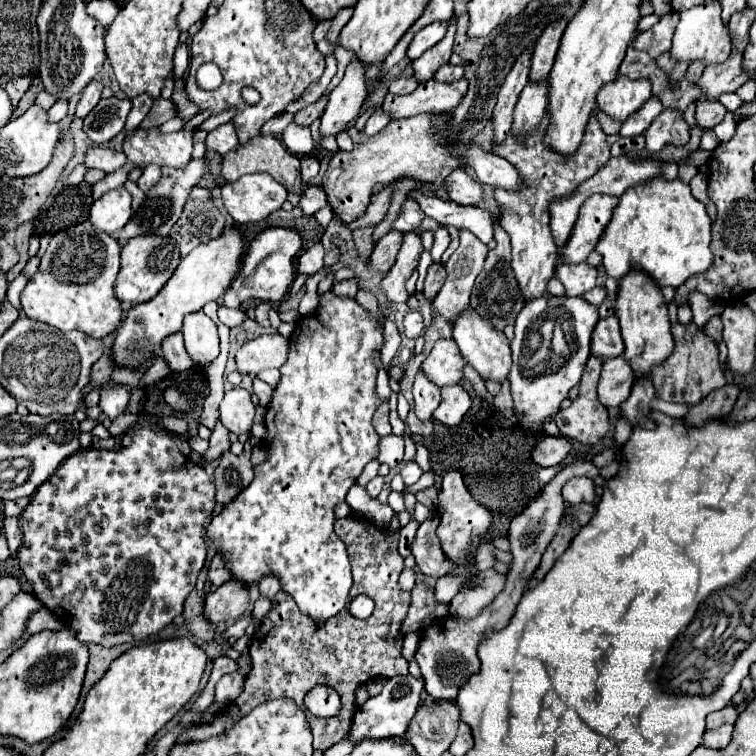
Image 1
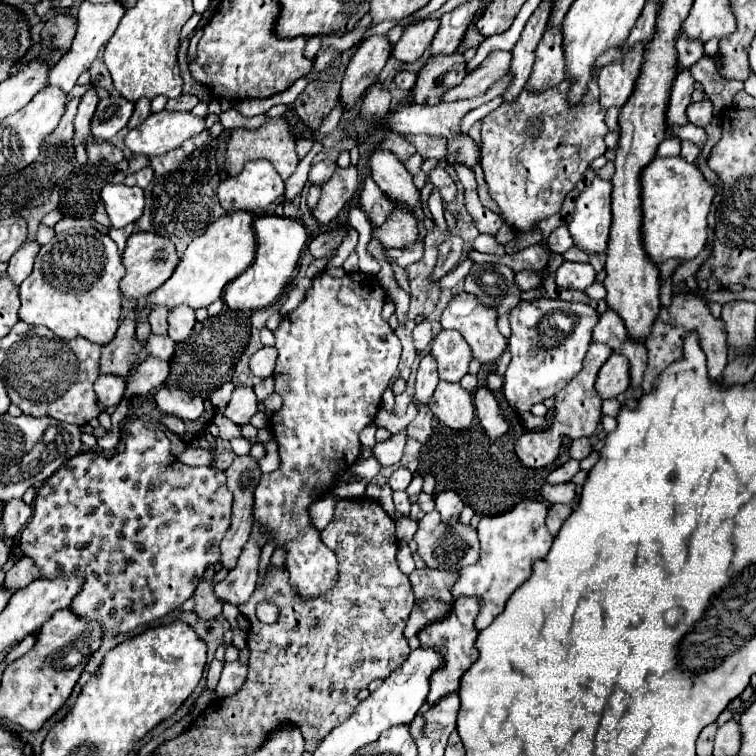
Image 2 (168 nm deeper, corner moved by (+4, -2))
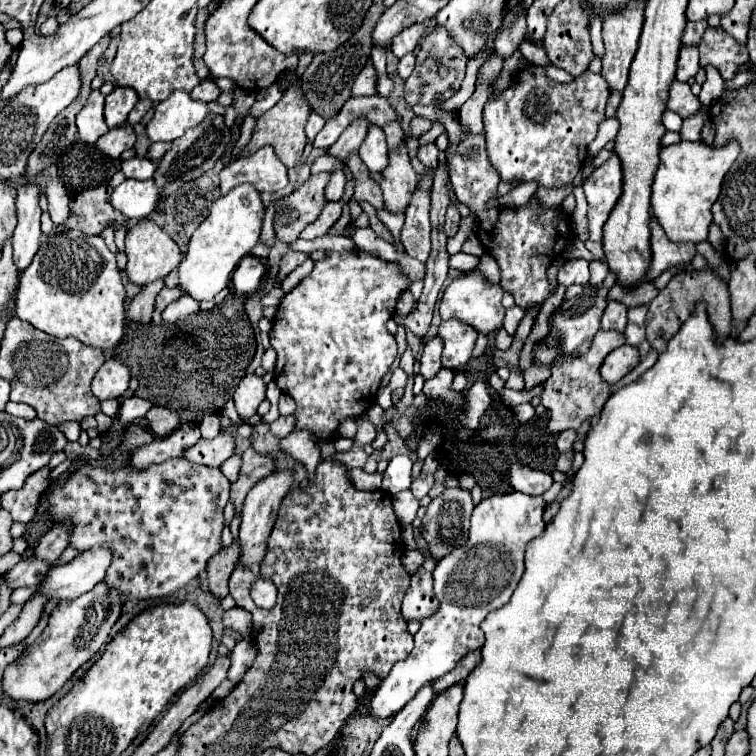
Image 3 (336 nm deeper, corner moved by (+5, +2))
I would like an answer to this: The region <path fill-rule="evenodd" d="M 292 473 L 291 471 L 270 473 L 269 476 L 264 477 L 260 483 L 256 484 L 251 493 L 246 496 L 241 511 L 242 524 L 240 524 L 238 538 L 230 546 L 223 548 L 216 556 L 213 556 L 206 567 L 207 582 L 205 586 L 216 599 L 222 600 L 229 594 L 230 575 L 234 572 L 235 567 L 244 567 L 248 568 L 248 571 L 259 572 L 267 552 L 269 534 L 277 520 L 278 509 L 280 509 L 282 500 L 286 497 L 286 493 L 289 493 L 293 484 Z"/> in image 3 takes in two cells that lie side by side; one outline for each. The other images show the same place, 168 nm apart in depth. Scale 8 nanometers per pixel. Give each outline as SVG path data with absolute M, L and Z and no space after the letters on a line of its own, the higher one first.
M280 471L279 473L270 473L264 477L260 483L252 488L251 493L246 496L244 507L241 511L240 533L237 543L240 543L240 557L237 561L239 567L248 568L248 571L258 573L260 565L263 564L267 552L269 534L272 532L274 523L277 520L278 509L280 509L282 500L289 493L293 484L293 472Z
M236 540L223 548L209 560L206 567L206 589L216 599L222 600L229 594L230 575L237 567L237 561L240 557L240 543Z

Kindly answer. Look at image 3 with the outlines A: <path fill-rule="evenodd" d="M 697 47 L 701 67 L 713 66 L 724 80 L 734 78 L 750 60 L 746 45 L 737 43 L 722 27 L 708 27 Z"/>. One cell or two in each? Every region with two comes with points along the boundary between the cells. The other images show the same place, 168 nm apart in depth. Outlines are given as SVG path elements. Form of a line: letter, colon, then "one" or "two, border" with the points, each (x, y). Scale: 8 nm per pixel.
A: one

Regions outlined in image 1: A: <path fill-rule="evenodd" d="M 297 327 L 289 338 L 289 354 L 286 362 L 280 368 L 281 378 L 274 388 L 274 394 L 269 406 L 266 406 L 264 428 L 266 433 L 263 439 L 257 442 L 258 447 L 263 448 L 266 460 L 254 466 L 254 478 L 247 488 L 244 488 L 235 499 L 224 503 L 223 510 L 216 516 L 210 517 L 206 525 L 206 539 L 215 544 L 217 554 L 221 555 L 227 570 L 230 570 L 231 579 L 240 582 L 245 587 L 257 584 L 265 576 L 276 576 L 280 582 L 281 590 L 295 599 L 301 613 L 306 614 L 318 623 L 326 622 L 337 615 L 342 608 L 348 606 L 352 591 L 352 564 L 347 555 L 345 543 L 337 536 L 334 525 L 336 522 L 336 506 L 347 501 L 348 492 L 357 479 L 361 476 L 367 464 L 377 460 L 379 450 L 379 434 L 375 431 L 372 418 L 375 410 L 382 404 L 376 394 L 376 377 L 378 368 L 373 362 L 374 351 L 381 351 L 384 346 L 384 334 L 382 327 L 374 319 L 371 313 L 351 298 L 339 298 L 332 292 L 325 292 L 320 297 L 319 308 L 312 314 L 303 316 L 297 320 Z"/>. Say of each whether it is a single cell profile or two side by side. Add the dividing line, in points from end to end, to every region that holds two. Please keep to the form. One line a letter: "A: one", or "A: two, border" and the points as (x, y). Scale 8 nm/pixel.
A: one

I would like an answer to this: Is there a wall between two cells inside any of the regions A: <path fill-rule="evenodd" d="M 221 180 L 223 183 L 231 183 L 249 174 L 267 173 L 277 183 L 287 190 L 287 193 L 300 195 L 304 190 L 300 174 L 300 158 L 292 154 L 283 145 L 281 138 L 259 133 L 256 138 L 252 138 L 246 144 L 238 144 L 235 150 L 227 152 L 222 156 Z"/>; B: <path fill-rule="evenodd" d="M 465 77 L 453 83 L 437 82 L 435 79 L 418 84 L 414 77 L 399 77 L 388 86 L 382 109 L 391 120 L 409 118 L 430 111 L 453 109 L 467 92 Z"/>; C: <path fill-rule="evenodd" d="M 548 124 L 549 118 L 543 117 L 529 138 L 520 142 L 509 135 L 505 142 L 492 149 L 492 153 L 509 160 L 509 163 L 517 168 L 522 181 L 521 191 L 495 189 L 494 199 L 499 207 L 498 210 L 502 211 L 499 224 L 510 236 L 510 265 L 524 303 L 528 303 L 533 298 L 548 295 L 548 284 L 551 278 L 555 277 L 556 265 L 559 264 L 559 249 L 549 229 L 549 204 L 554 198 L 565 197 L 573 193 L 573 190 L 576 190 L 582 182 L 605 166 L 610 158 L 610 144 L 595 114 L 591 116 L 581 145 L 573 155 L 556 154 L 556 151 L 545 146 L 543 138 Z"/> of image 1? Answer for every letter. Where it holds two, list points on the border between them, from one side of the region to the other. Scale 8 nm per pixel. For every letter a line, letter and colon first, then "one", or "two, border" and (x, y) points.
A: one
B: two, border (419, 84), (408, 94), (397, 95), (388, 93)
C: one

